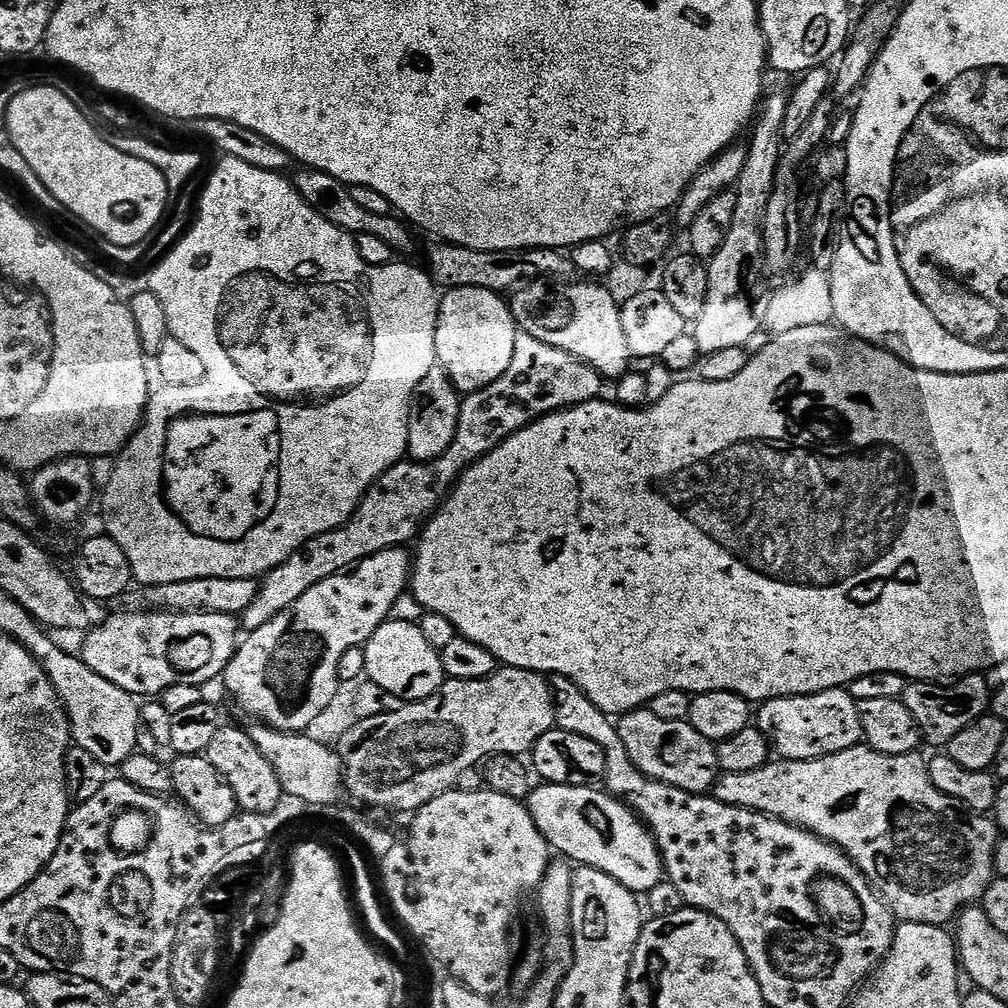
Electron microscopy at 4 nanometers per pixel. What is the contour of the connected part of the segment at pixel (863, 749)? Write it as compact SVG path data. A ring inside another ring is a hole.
M857 746L850 750L842 750L838 754L830 754L813 760L781 760L773 759L763 764L758 770L746 770L742 774L733 772L723 773L716 778L712 785L711 795L718 802L726 802L726 806L738 806L751 812L761 812L763 816L771 816L773 820L781 820L787 824L795 824L797 828L804 828L820 836L828 843L841 848L854 862L854 866L860 871L868 883L873 885L881 900L887 904L897 921L909 924L910 922L922 922L923 924L939 924L948 926L959 917L966 908L973 907L977 902L983 901L986 890L994 879L994 850L998 839L998 829L995 819L983 812L973 812L960 800L950 798L930 782L930 774L925 757L920 757L916 752L907 752L897 756L887 756L881 752L875 752L867 746Z

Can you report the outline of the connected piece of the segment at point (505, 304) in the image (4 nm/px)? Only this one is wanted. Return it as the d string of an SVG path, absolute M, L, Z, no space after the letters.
M481 288L447 289L440 297L440 313L436 327L436 359L439 367L452 379L456 391L461 394L490 386L490 382L506 374L506 366L510 366L510 358L514 358L517 331L516 319L512 317L509 301L501 293Z

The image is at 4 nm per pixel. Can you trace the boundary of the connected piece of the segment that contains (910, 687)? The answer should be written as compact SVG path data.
M983 675L962 676L955 682L912 682L905 687L904 705L914 714L925 745L933 744L936 750L943 749L970 722L985 715L990 708L990 689Z

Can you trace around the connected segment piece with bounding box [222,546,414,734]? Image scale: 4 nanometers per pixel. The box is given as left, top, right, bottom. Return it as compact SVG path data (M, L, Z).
M407 547L382 550L360 561L351 571L340 572L318 582L318 586L310 586L310 590L306 590L306 594L302 594L298 602L286 606L282 614L251 629L241 639L230 663L224 667L222 677L222 683L236 699L237 706L246 715L252 716L248 718L261 724L269 724L279 732L304 734L312 722L321 719L329 711L331 702L341 691L338 662L342 662L342 654L346 654L346 650L367 644L372 635L384 625L394 602L409 587L413 563Z

